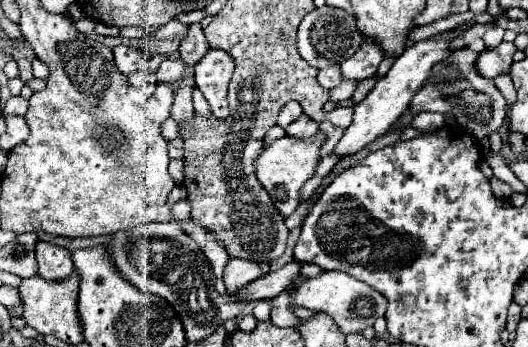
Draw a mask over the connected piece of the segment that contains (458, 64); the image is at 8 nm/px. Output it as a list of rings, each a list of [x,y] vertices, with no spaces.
[[[455,49],[445,61],[437,63],[433,67],[429,81],[423,85],[423,89],[411,101],[413,113],[439,111],[443,115],[451,115],[451,117],[455,117],[457,125],[461,129],[465,129],[477,141],[499,131],[499,127],[503,125],[503,119],[507,115],[507,103],[505,103],[503,95],[499,93],[499,89],[495,87],[495,83],[485,81],[473,69],[475,59],[477,59],[477,53],[473,53],[469,49]]]

